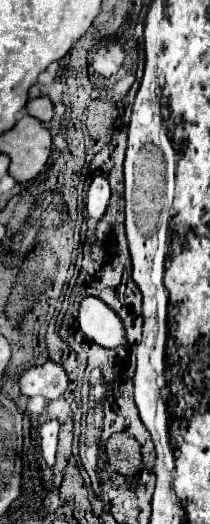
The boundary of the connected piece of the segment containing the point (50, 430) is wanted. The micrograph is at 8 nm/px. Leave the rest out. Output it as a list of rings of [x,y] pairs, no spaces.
[[[51,419],[51,421],[43,423],[41,429],[39,429],[39,435],[41,435],[41,451],[43,451],[43,457],[45,457],[45,461],[47,461],[49,467],[55,465],[59,429],[61,429],[61,423],[57,419]]]

